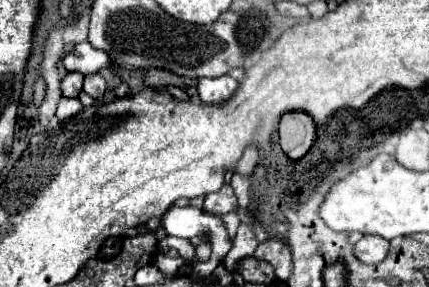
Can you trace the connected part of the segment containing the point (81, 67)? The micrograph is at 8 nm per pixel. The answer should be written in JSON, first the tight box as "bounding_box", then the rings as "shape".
{"bounding_box":[63,41,111,75],"shape":[[[83,41],[83,43],[75,45],[73,51],[63,57],[63,67],[69,73],[77,71],[81,75],[93,75],[93,73],[99,73],[105,67],[111,67],[111,61],[109,61],[107,53],[93,49],[89,45],[89,41]]]}

